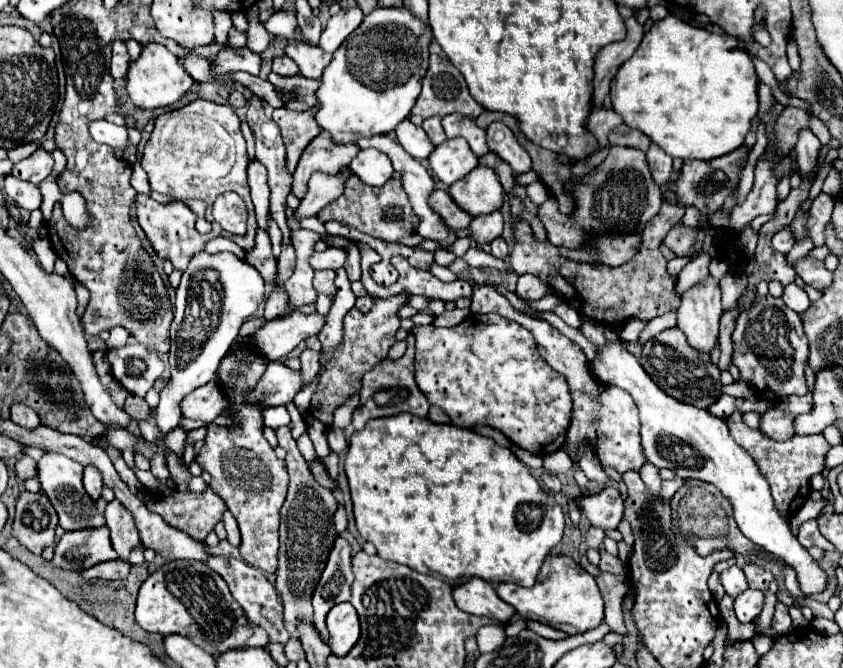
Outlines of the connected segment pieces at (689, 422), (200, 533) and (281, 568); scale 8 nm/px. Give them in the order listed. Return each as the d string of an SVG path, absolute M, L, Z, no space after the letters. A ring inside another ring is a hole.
M612 327L604 329L606 343L596 347L596 359L592 361L592 371L596 379L604 385L614 385L632 395L640 409L642 421L642 447L646 459L656 467L668 467L682 479L700 479L706 483L714 483L724 497L730 499L734 509L734 519L740 531L780 559L794 567L798 573L800 587L806 595L820 593L826 587L826 573L818 567L818 563L808 555L808 551L794 539L790 533L790 523L780 517L772 503L772 495L768 483L760 475L752 457L732 441L728 425L724 419L712 417L706 409L696 409L694 405L684 405L674 397L668 397L642 369L638 359L624 347L618 331Z
M212 489L204 493L176 491L174 497L152 499L148 509L162 515L168 525L188 533L192 539L204 541L214 525L222 521L226 503Z
M280 427L276 429L276 435L278 435L278 443L280 447L284 447L288 451L286 455L286 467L288 467L288 473L290 473L290 487L288 487L288 497L282 505L282 523L280 523L280 549L278 549L278 557L280 557L280 565L278 565L278 571L276 571L276 589L278 593L282 595L282 605L284 605L284 627L288 629L290 637L300 637L296 633L296 625L300 621L308 621L310 625L314 625L312 621L312 593L318 585L318 579L322 575L322 569L326 565L326 559L328 559L328 553L330 553L330 547L336 539L336 529L334 529L334 521L332 521L332 515L336 511L336 499L334 495L324 489L322 485L316 483L316 479L312 477L302 453L298 451L296 447L296 441L292 439L290 435L290 429L288 427Z

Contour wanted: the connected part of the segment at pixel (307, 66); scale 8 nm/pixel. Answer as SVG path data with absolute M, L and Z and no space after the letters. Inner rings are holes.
M290 41L284 51L298 65L300 73L308 79L320 79L324 67L332 61L330 53L324 53L320 47L312 47L308 43Z

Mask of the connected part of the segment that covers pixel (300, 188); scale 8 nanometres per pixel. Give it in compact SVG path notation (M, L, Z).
M320 133L310 141L310 145L304 149L298 167L294 171L294 183L292 183L292 193L302 199L308 191L308 179L312 173L328 173L336 175L344 167L350 165L350 161L356 157L360 151L358 145L338 145L332 143L328 133Z

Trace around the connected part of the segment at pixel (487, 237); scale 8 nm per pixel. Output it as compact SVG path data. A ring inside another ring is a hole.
M500 211L488 213L488 215L480 215L480 217L476 217L470 223L472 237L478 243L490 243L490 241L494 241L496 237L502 235L502 227L504 227L504 219L502 219Z

